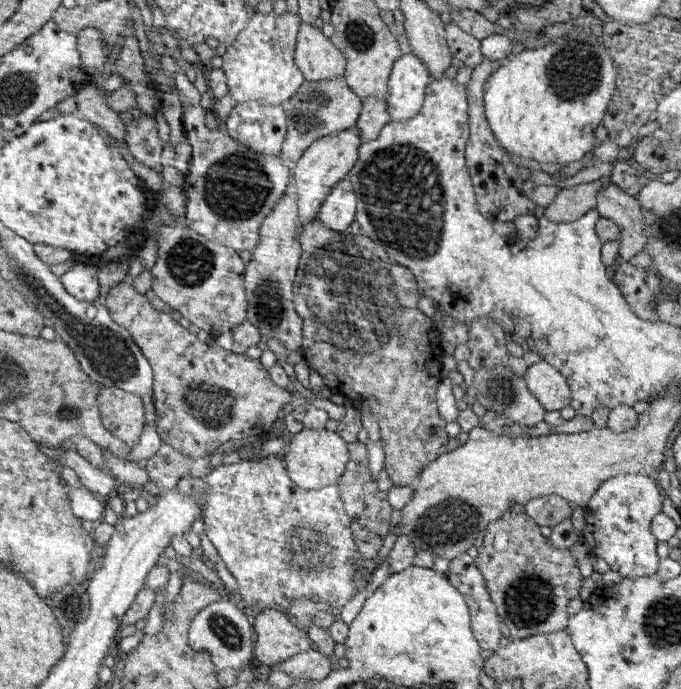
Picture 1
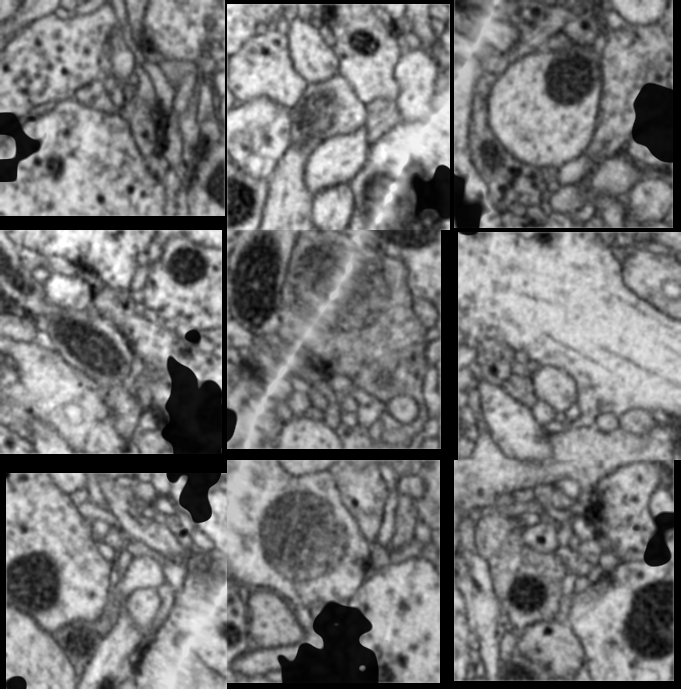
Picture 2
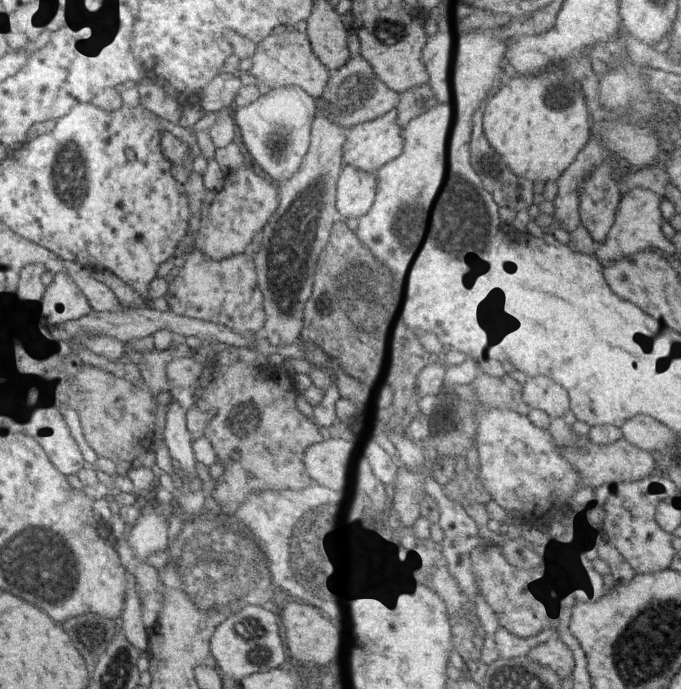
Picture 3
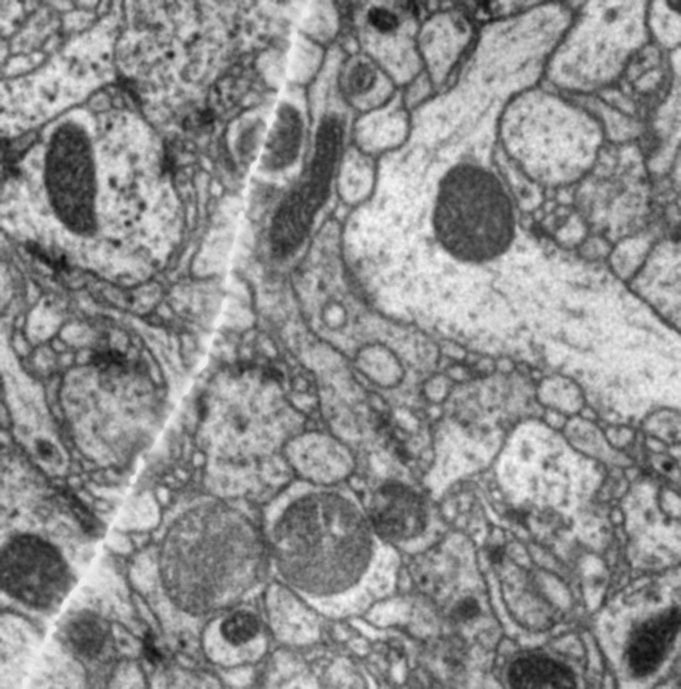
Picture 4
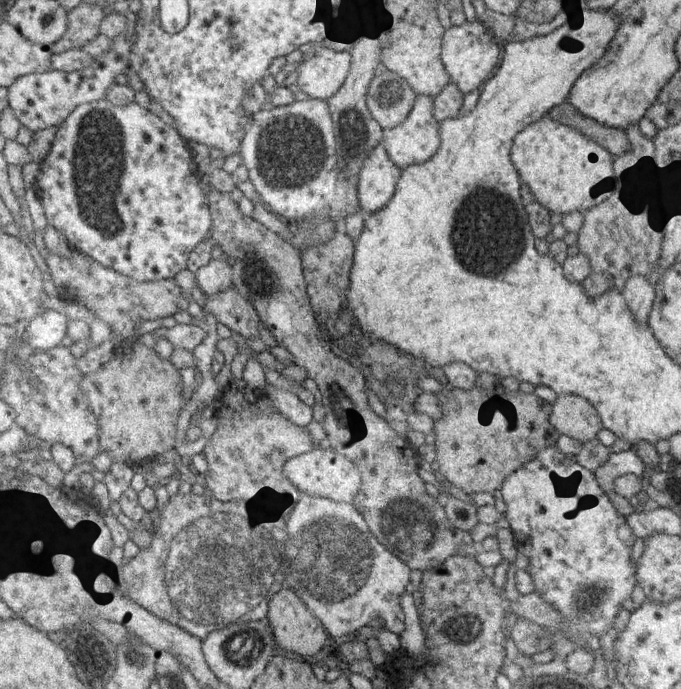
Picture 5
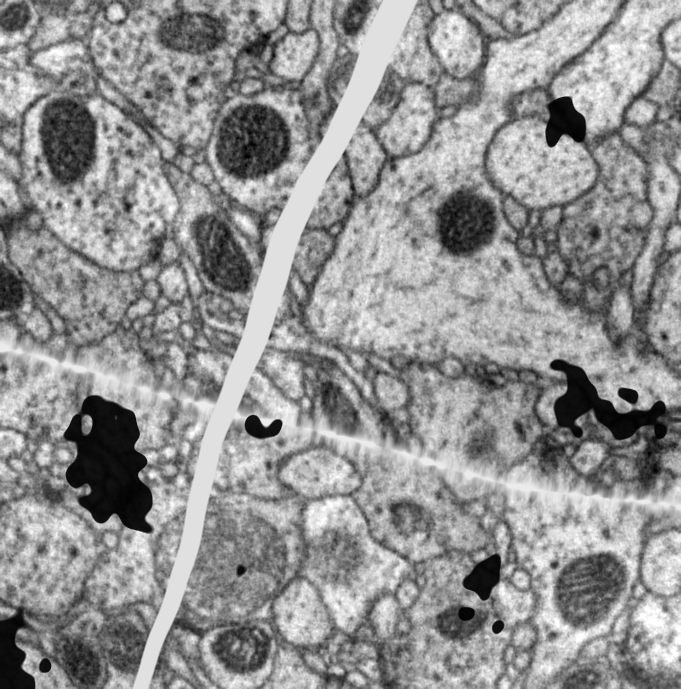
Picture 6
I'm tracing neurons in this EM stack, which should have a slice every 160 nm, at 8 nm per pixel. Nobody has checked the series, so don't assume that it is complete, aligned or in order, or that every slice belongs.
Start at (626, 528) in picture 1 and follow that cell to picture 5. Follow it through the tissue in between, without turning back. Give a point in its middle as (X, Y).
(669, 568)

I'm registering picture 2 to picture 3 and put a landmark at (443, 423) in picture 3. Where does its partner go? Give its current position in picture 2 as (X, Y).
(465, 420)

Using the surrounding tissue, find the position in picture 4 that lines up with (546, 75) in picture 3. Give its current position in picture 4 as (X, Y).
(564, 71)

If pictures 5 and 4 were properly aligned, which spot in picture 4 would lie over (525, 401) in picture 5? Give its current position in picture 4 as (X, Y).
(514, 382)

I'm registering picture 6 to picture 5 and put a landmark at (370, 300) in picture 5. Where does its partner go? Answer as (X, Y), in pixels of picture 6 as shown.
(354, 292)

